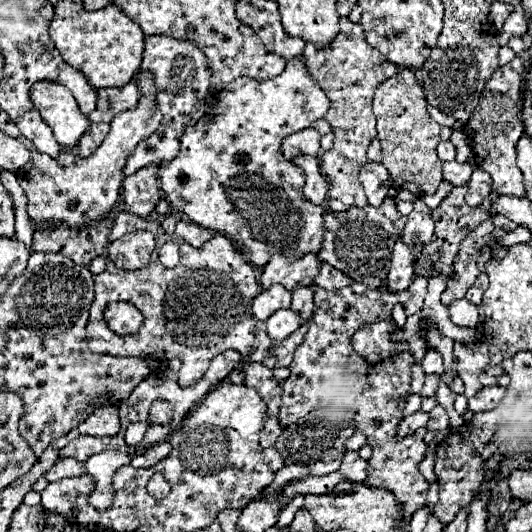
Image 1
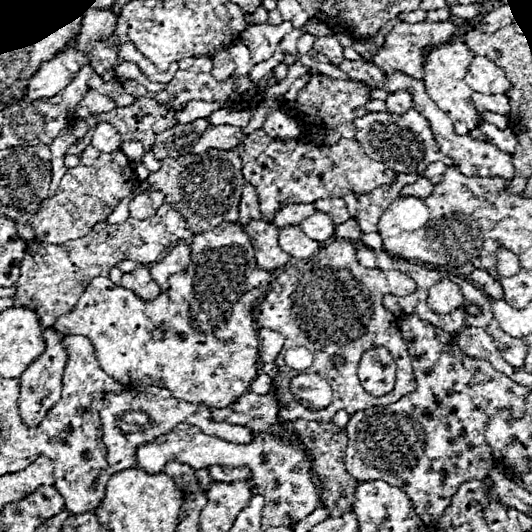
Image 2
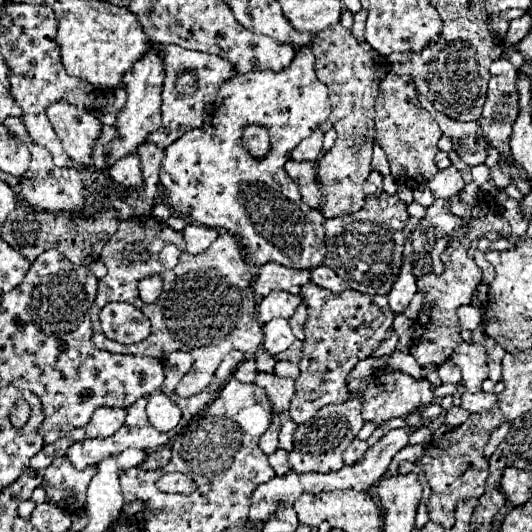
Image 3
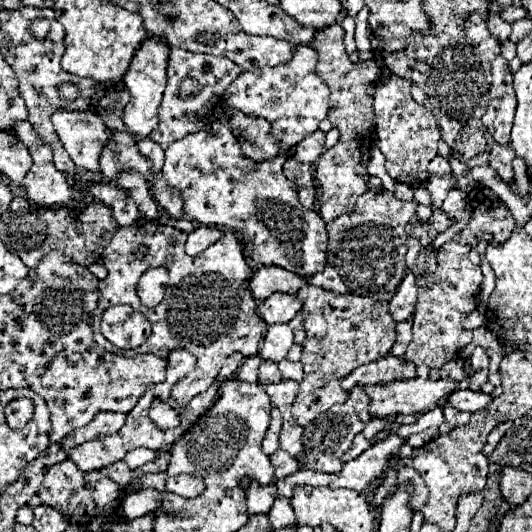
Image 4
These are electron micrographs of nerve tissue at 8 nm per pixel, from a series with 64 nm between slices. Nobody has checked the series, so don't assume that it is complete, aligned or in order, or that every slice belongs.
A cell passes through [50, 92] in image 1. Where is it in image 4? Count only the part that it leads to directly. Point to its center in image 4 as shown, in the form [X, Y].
[84, 135]

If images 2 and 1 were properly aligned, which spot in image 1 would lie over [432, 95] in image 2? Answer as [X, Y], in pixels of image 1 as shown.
[347, 490]

